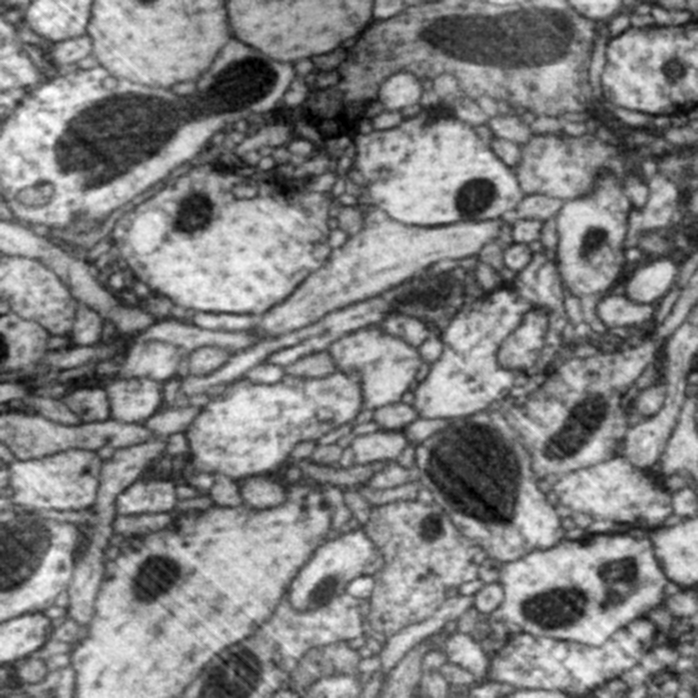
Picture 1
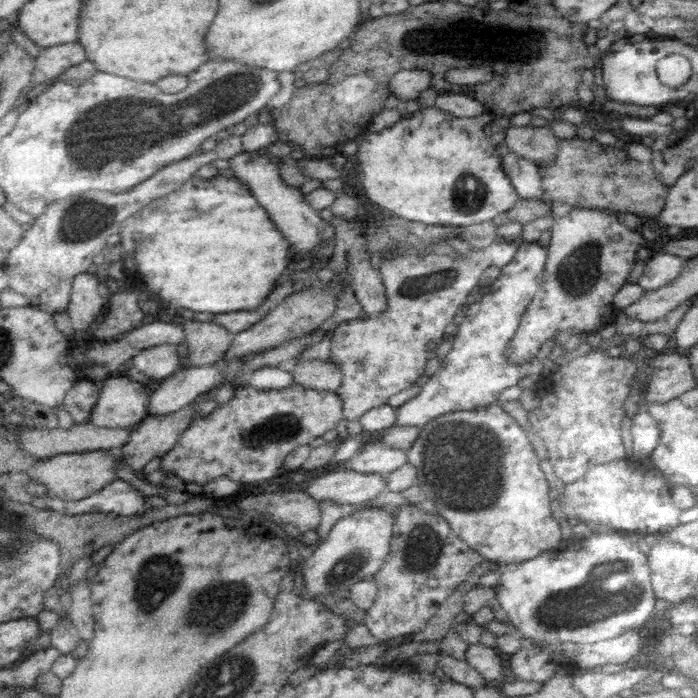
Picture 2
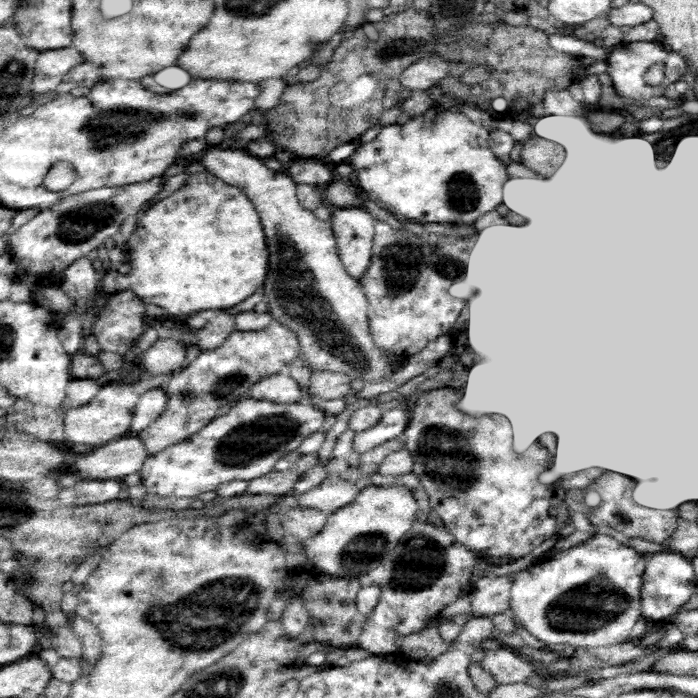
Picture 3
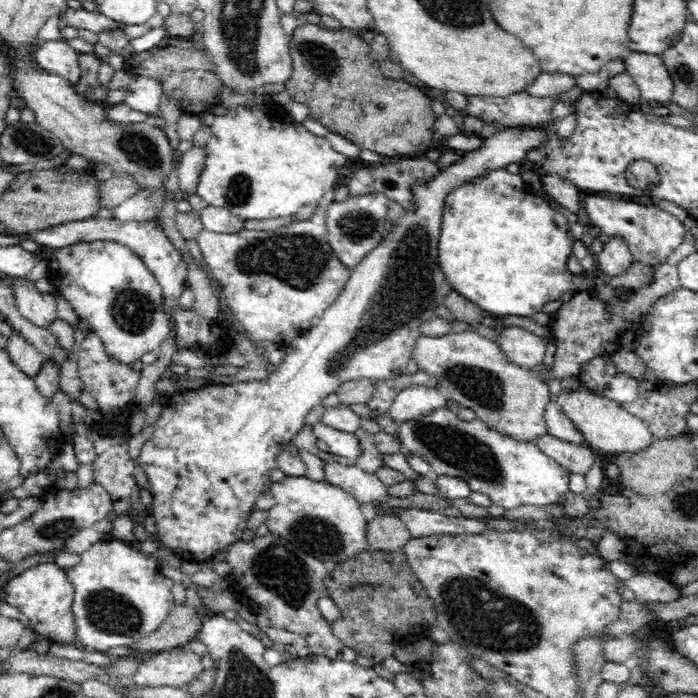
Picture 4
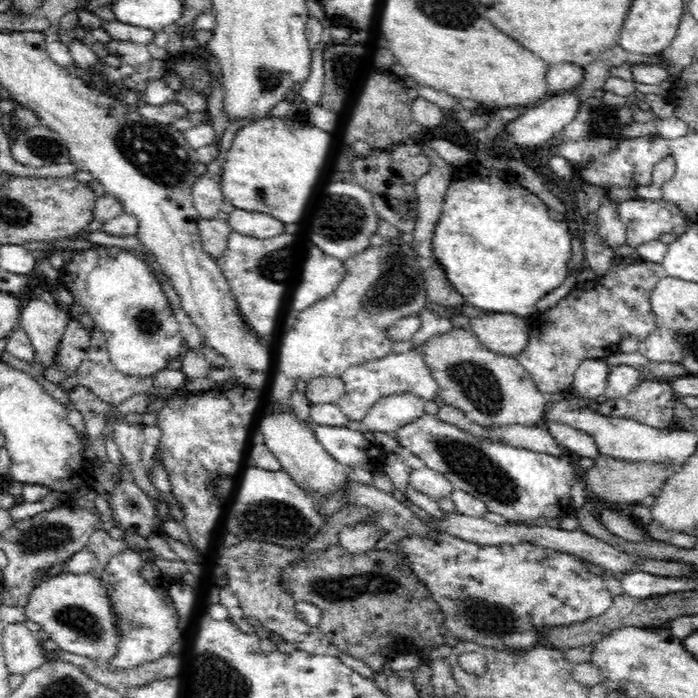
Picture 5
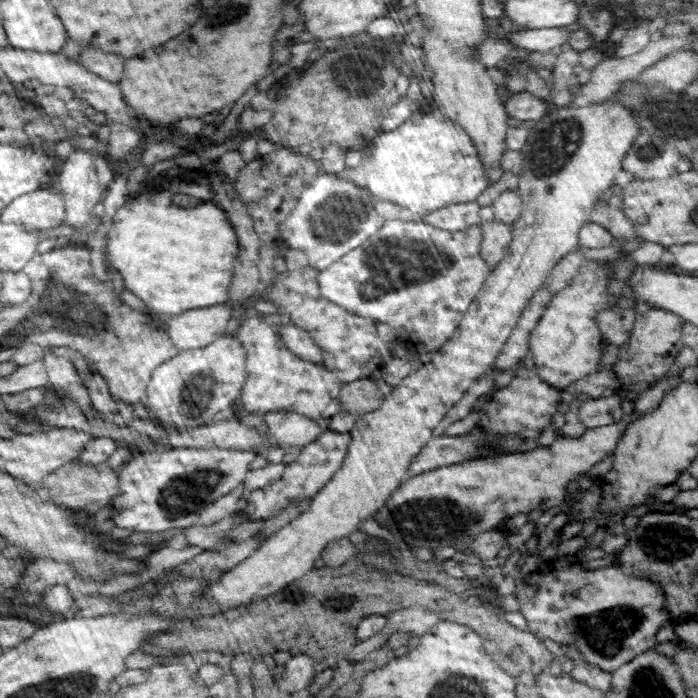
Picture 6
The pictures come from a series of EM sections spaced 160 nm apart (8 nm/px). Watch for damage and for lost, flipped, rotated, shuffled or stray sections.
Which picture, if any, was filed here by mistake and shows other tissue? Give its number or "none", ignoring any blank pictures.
none

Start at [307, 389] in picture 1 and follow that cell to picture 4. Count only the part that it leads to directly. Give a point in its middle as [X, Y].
[515, 474]

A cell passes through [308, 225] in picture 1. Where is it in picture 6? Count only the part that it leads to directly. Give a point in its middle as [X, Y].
[177, 259]

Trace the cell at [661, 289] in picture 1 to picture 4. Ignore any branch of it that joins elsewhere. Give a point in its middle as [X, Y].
[14, 261]

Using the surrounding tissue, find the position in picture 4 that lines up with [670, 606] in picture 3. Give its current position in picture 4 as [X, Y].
[27, 606]

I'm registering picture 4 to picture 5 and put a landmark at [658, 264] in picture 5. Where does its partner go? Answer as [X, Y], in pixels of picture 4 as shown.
[664, 266]

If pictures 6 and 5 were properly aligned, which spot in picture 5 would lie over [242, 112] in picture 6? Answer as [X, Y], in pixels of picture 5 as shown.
[440, 108]

